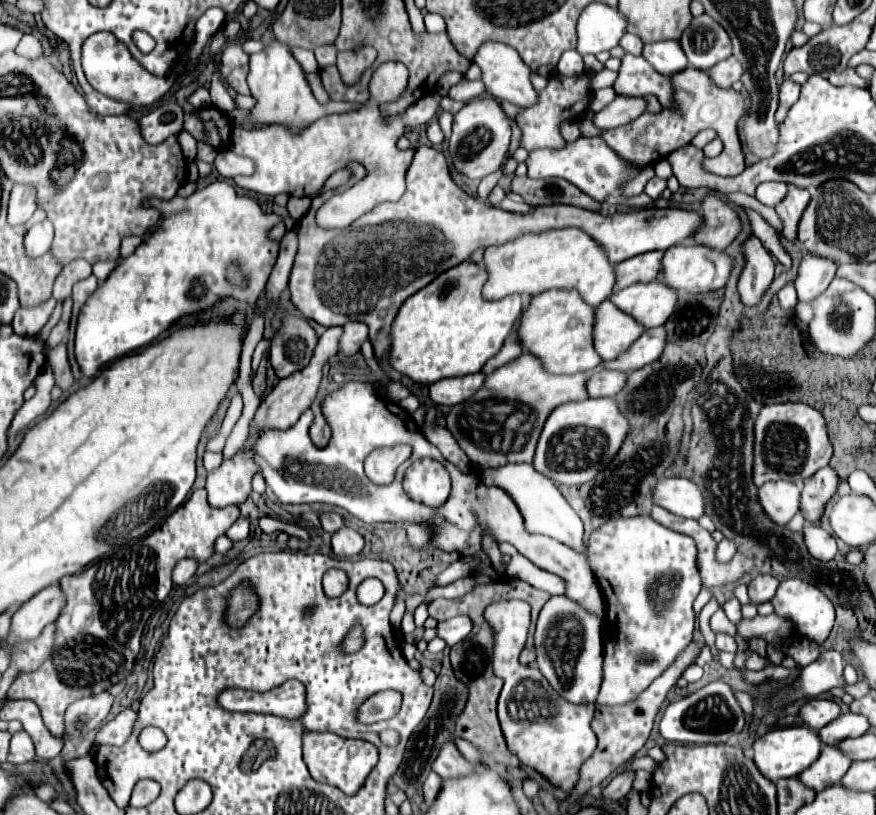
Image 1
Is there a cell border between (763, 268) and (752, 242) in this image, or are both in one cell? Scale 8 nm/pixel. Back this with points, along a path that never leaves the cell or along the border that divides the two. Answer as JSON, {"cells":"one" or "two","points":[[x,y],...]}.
{"cells":"one","points":[[755,255]]}

